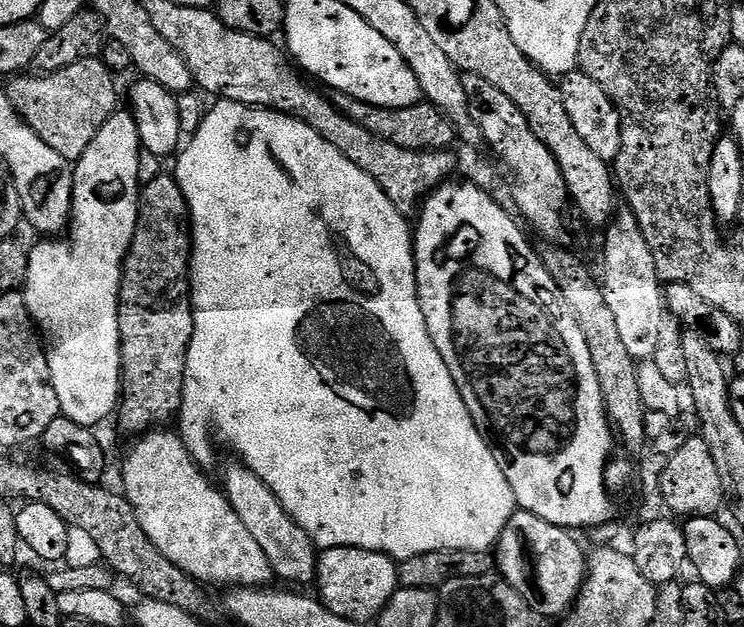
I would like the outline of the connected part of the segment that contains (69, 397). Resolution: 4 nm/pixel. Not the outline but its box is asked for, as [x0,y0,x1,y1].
[22,110,142,429]

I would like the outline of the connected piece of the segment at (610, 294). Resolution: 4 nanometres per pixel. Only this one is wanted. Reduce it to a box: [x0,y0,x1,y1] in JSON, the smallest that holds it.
[602,211,666,362]

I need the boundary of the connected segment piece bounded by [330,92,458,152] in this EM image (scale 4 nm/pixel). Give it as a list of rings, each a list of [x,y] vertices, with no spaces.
[[[332,92],[330,99],[332,105],[335,106],[339,112],[346,114],[346,118],[358,122],[358,126],[362,126],[362,130],[370,130],[370,134],[374,134],[386,142],[394,142],[394,146],[402,146],[402,150],[443,152],[451,149],[453,147],[452,143],[457,143],[458,137],[456,135],[456,128],[452,125],[452,119],[442,110],[438,110],[433,104],[421,102],[414,106],[406,106],[405,108],[383,108],[382,106],[374,106],[370,102],[362,102],[350,94],[342,94],[341,92]]]

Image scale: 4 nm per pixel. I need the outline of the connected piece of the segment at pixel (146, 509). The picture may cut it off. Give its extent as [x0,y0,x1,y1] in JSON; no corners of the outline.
[122,430,274,588]

